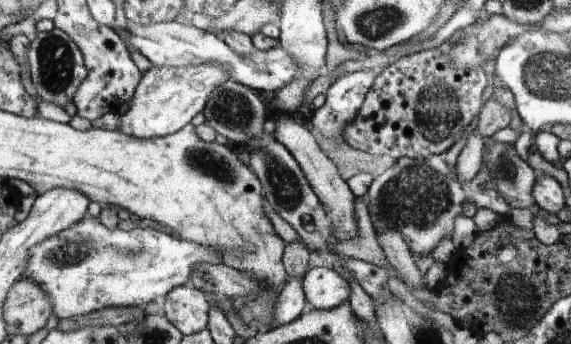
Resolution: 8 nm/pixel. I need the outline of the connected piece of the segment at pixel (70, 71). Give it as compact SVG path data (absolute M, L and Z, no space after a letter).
M57 26L52 31L36 34L29 50L29 62L33 68L33 82L39 90L39 96L61 108L74 102L79 87L88 77L86 60L79 45Z

